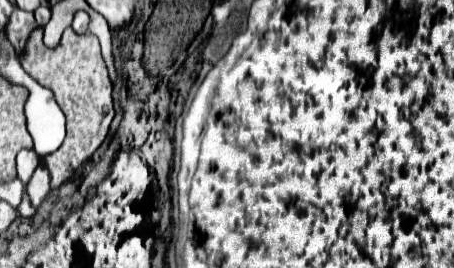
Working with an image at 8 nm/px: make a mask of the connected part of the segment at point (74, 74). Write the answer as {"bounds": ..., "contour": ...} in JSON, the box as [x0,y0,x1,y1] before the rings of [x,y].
{"bounds":[22,27,114,189],"contour":[[[38,27],[32,31],[32,41],[26,49],[26,61],[22,61],[22,65],[26,73],[36,75],[38,83],[54,91],[54,97],[66,115],[66,139],[54,155],[44,159],[52,173],[52,187],[58,189],[68,183],[74,171],[104,143],[114,119],[112,83],[100,53],[100,41],[96,35],[78,35],[72,29],[66,29],[60,45],[56,49],[48,49],[42,43],[42,29]]]}

